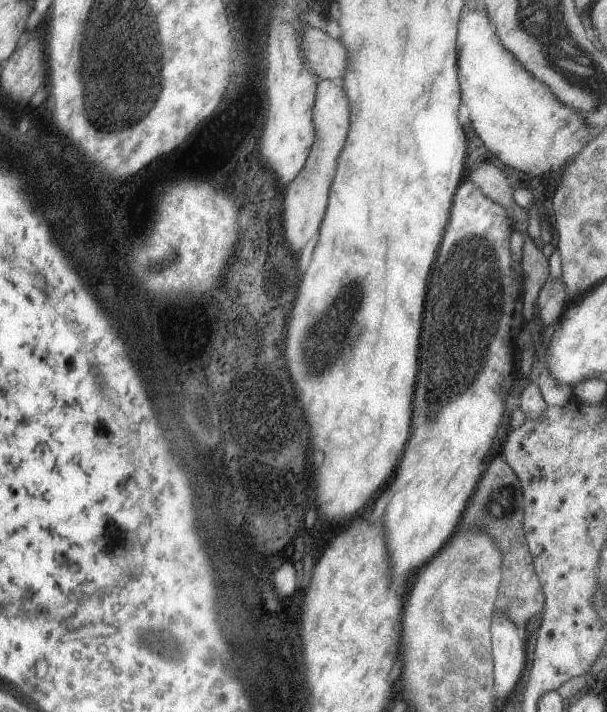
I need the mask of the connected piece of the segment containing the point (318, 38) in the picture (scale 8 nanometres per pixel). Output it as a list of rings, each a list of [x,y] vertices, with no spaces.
[[[315,27],[304,28],[303,49],[308,64],[320,79],[338,80],[338,74],[340,78],[344,76],[346,50],[336,38],[328,36],[324,30]]]

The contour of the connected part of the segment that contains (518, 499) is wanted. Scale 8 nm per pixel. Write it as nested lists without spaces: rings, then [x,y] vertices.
[[[500,454],[488,465],[483,480],[476,487],[475,498],[471,499],[468,512],[464,512],[463,528],[486,528],[503,550],[503,580],[500,587],[498,606],[500,612],[506,612],[516,624],[527,625],[534,616],[538,616],[544,607],[543,584],[535,572],[534,555],[530,552],[526,533],[523,531],[525,502],[523,488],[515,470]]]

